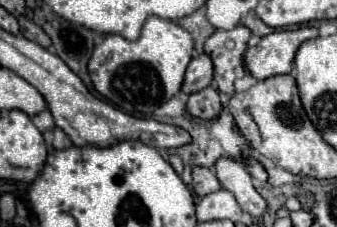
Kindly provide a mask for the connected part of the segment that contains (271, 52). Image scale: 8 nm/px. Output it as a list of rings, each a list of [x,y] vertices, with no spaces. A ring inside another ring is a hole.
[[[297,27],[265,35],[257,47],[247,49],[245,67],[257,79],[289,73],[299,45],[315,37],[319,37],[317,27]]]

